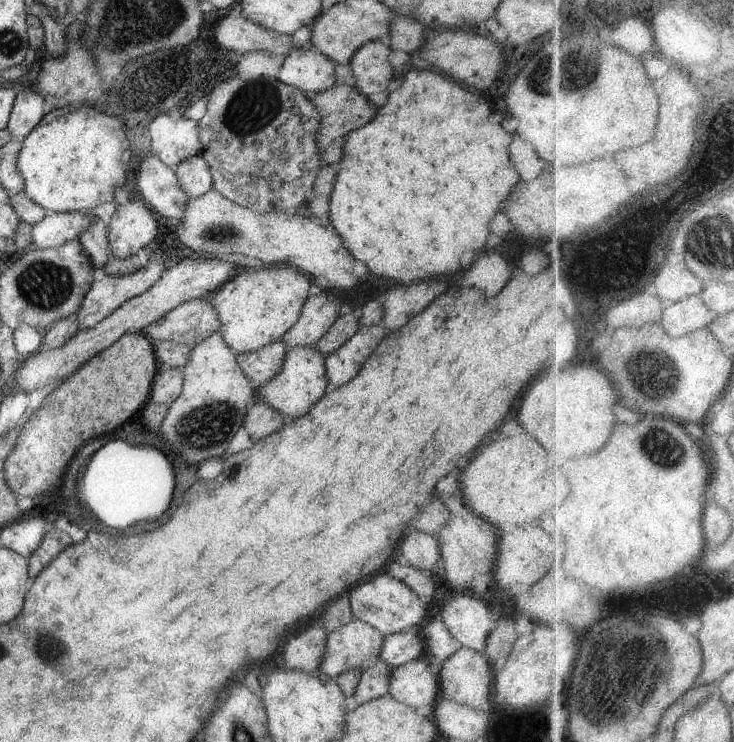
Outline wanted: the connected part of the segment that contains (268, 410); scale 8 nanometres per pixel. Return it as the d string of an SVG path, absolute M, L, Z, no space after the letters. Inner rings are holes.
M255 399L244 416L243 427L250 432L252 440L260 440L272 432L276 432L284 422L284 416L268 403Z

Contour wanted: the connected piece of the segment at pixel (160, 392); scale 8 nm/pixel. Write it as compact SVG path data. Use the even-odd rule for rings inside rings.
M159 364L158 372L152 382L149 400L169 407L182 394L183 384L180 369Z

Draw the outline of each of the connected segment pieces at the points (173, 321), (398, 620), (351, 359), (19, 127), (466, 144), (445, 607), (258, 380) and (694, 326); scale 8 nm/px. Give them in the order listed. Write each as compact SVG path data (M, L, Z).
M204 298L180 304L158 322L146 326L142 333L154 344L168 341L192 348L218 331L220 331L218 312L210 299Z
M386 572L375 574L355 585L348 594L348 600L351 604L353 618L376 628L384 637L412 627L419 627L428 619L424 618L426 616L424 601L420 600L420 597L416 596L408 585Z
M384 324L371 327L360 326L358 332L336 352L325 356L328 392L352 380L360 372L364 360L368 360L368 356L376 350L376 346L384 336L386 336Z
M17 89L15 104L8 120L7 129L13 139L23 141L44 118L44 98L28 89Z
M408 70L404 73L403 83L397 89L390 91L386 106L379 107L377 118L346 135L344 154L336 167L337 177L330 197L330 220L336 230L335 233L342 238L344 248L355 259L364 262L373 276L384 276L403 285L434 279L436 276L450 276L462 270L468 258L489 249L486 238L490 234L488 222L500 210L500 202L508 200L508 194L514 190L512 186L518 182L518 174L508 158L508 147L512 144L514 136L510 132L506 134L500 126L488 122L490 112L492 110L482 96L474 94L471 89L453 81L447 75L436 74L432 70Z
M456 592L444 600L438 617L462 646L482 652L490 630L496 628L496 622L490 618L491 611L484 600Z
M271 342L254 352L240 353L236 360L242 372L251 382L256 392L266 382L270 382L282 370L288 346L284 342Z
M690 296L680 300L678 304L670 306L664 314L664 328L670 336L684 336L692 334L716 320L716 312L710 310L700 296Z

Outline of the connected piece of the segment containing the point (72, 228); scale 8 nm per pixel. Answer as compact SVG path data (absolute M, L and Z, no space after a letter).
M65 212L65 213L51 213L47 214L42 222L33 225L32 229L32 247L33 248L58 248L66 242L72 240L79 240L80 234L86 232L90 226L94 226L94 222L98 217L88 212Z

